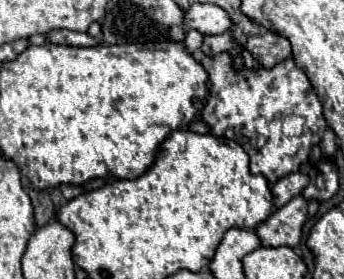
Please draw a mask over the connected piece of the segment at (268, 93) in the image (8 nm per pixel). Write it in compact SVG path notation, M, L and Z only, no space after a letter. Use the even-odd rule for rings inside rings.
M229 53L203 57L201 63L211 79L209 101L201 113L203 121L211 127L211 133L237 141L251 157L251 173L265 175L269 183L275 183L283 175L299 171L301 163L309 159L311 147L321 141L327 123L323 119L323 107L307 75L293 63L293 59L285 59L273 69L261 67L257 73L251 69L237 73L233 69L233 57ZM293 113L307 119L301 137L287 137L281 131L283 117L289 117Z

